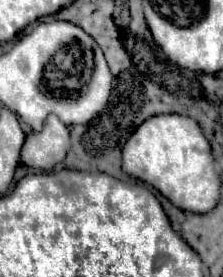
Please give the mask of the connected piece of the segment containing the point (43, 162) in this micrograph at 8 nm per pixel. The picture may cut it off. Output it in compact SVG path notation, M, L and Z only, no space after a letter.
M49 116L41 132L33 132L25 138L21 148L21 162L31 168L51 170L63 162L69 148L69 128L57 118Z

